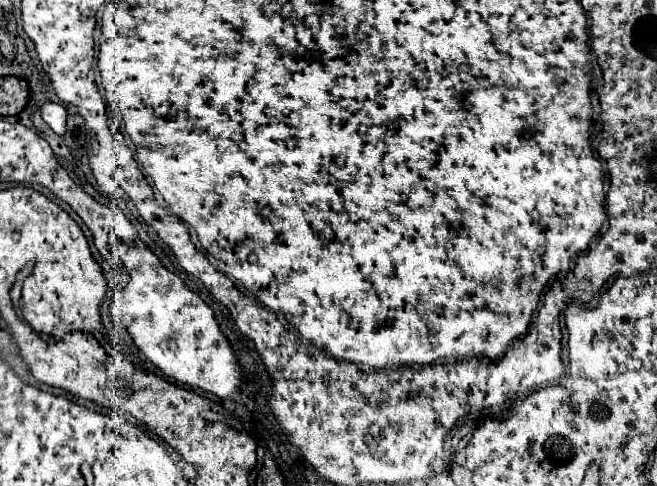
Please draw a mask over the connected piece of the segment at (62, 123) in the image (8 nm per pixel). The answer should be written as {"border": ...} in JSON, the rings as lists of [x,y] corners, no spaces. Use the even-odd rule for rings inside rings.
{"border":[[[48,101],[40,107],[40,111],[42,111],[42,119],[48,123],[48,127],[54,133],[64,135],[64,131],[66,131],[66,109],[60,103]]]}

